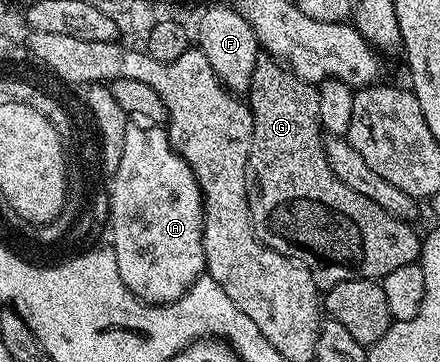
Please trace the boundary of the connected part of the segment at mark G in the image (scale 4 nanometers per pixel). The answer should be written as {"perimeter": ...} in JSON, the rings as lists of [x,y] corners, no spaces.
{"perimeter":[[[264,53],[254,65],[246,102],[252,110],[254,121],[248,154],[248,208],[252,231],[263,247],[274,249],[303,265],[320,289],[351,279],[380,281],[384,276],[394,273],[394,269],[402,269],[402,265],[419,260],[422,239],[419,234],[416,236],[415,226],[392,216],[369,198],[362,197],[331,171],[324,152],[324,135],[318,117],[318,90],[313,84],[302,81],[280,60]]]}

